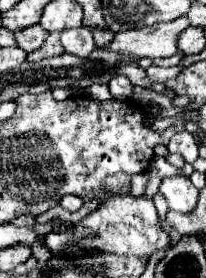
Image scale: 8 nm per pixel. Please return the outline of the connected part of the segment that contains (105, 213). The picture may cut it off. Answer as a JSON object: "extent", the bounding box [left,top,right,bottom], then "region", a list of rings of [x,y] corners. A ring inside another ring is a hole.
{"extent":[42,195,171,259],"region":[[[105,195],[101,197],[103,205],[83,217],[77,225],[75,232],[58,232],[58,226],[48,221],[43,225],[42,231],[46,234],[46,246],[57,254],[71,247],[83,247],[83,249],[99,249],[105,253],[115,255],[135,255],[139,259],[151,257],[155,251],[169,249],[171,239],[161,229],[155,205],[149,197],[131,197],[131,195]]]}

